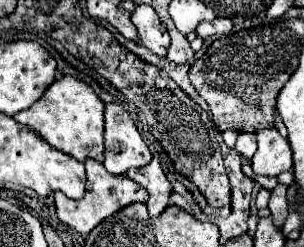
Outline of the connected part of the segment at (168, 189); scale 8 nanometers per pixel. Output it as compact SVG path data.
M153 159L149 165L145 165L141 169L129 169L127 177L133 179L135 183L139 183L143 189L147 189L149 217L159 217L169 207L169 197L173 193L173 185L165 177L157 159Z

